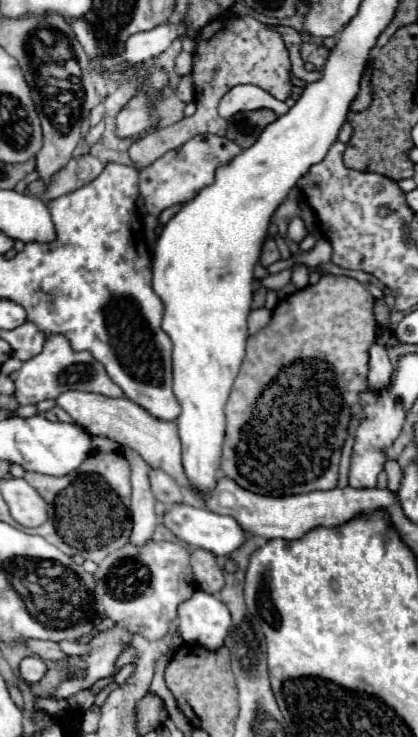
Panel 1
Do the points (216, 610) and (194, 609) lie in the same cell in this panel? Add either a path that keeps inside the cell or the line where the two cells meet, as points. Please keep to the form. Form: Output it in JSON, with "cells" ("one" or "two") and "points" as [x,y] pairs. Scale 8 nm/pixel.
{"cells":"one","points":[[204,610]]}

